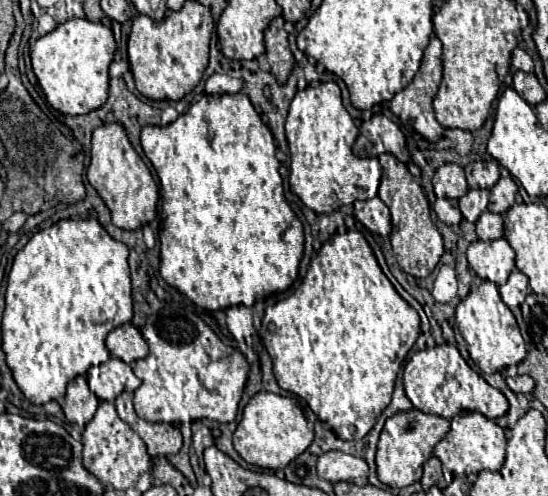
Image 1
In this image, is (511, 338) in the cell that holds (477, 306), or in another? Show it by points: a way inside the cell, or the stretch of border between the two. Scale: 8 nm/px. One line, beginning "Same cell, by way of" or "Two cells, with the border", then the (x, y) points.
Same cell, by way of (493, 337)

